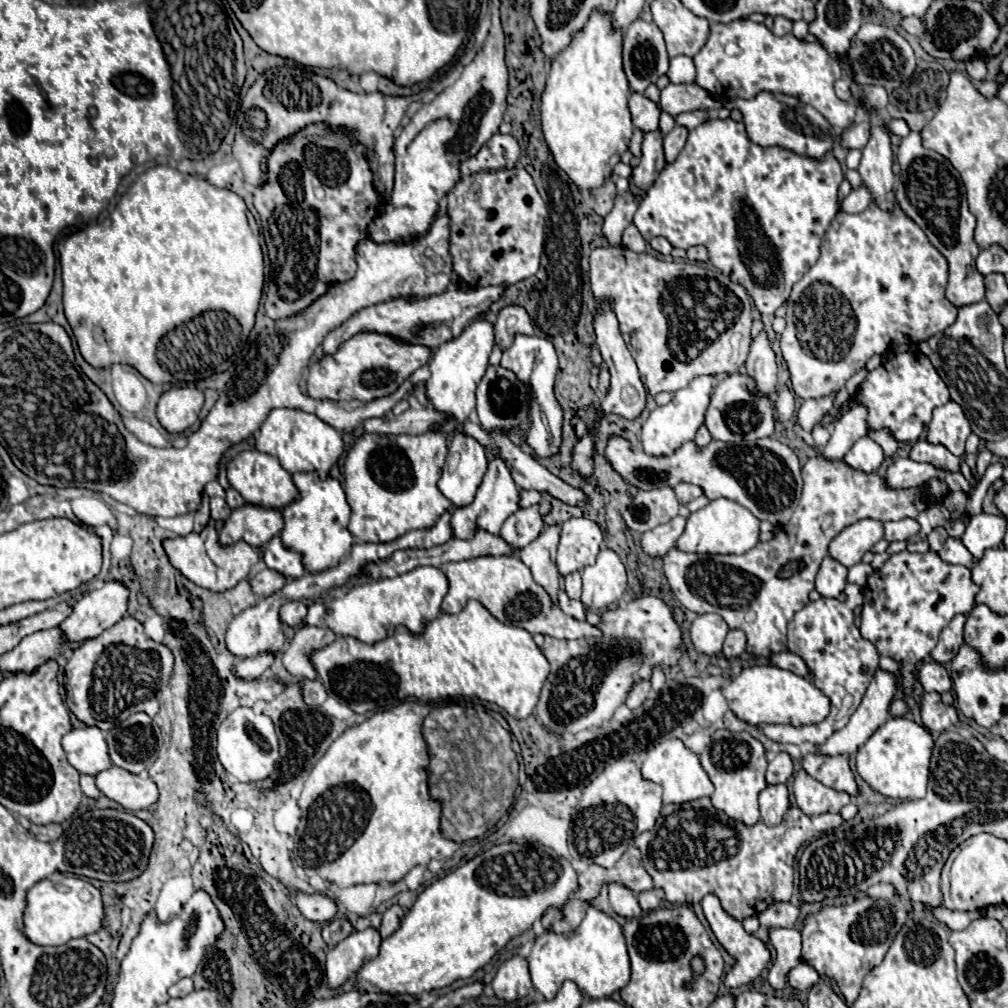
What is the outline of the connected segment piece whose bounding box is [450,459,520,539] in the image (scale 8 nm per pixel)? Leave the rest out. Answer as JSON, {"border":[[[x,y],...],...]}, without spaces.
{"border":[[[490,459],[488,471],[482,479],[482,485],[478,487],[476,499],[466,505],[464,509],[454,509],[452,511],[452,519],[450,519],[450,527],[452,527],[452,537],[454,539],[472,539],[474,531],[488,531],[492,535],[498,535],[502,523],[520,509],[520,491],[516,487],[516,483],[512,481],[512,475],[508,471],[508,467],[504,465],[504,461],[500,459]]]}

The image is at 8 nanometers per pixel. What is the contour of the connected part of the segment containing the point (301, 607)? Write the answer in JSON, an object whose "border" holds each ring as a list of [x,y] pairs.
{"border":[[[288,601],[280,607],[280,621],[288,627],[300,627],[306,617],[306,605],[302,601]]]}

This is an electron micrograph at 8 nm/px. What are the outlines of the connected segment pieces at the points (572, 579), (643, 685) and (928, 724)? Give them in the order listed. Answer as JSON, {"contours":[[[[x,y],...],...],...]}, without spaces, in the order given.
{"contours":[[[[570,573],[568,577],[564,577],[564,589],[566,589],[566,595],[570,599],[580,599],[580,573]]],[[[638,681],[638,683],[634,683],[632,689],[630,689],[630,693],[628,693],[628,697],[626,697],[626,701],[624,701],[626,707],[636,709],[638,705],[642,705],[648,691],[650,691],[650,681]]],[[[924,693],[920,703],[920,713],[922,713],[922,723],[930,733],[948,731],[952,723],[958,723],[956,709],[940,705],[938,693]]]]}

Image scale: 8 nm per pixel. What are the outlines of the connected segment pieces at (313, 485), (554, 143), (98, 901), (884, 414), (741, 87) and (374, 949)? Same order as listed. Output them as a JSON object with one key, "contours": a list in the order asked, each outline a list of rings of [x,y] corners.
{"contours":[[[[296,473],[294,485],[300,491],[300,499],[282,509],[284,517],[284,529],[280,533],[282,545],[302,555],[302,563],[308,573],[320,573],[324,569],[332,569],[342,561],[342,557],[346,557],[348,549],[354,543],[348,531],[350,507],[346,503],[344,489],[332,477],[322,481],[318,473]]],[[[592,13],[586,27],[576,33],[568,49],[564,49],[550,65],[546,89],[542,93],[542,133],[554,163],[570,177],[578,191],[592,191],[612,175],[612,167],[620,161],[620,155],[628,149],[634,125],[628,111],[628,99],[632,91],[622,69],[622,31],[612,29],[610,13]]],[[[44,879],[28,891],[28,907],[24,913],[24,935],[36,945],[64,945],[70,939],[86,937],[102,929],[104,907],[100,891],[86,879]]],[[[920,351],[894,355],[878,369],[868,373],[856,397],[860,397],[860,401],[864,401],[864,405],[868,405],[870,409],[870,429],[888,427],[894,433],[896,441],[904,443],[914,443],[932,419],[932,411],[950,401],[944,381],[940,381],[936,369],[932,369],[932,363]]],[[[740,19],[734,23],[714,23],[710,25],[710,37],[702,51],[694,57],[696,65],[696,83],[706,89],[712,97],[716,99],[754,99],[760,91],[770,91],[770,93],[784,93],[790,97],[796,97],[798,101],[812,105],[818,109],[832,127],[846,129],[854,123],[856,115],[856,105],[840,101],[834,93],[834,81],[842,77],[842,65],[820,45],[820,43],[806,43],[798,41],[794,35],[784,35],[776,37],[764,23],[754,23],[750,19]]],[[[376,929],[354,931],[326,955],[326,979],[330,989],[344,985],[366,961],[374,959],[380,949],[380,933]]]]}

